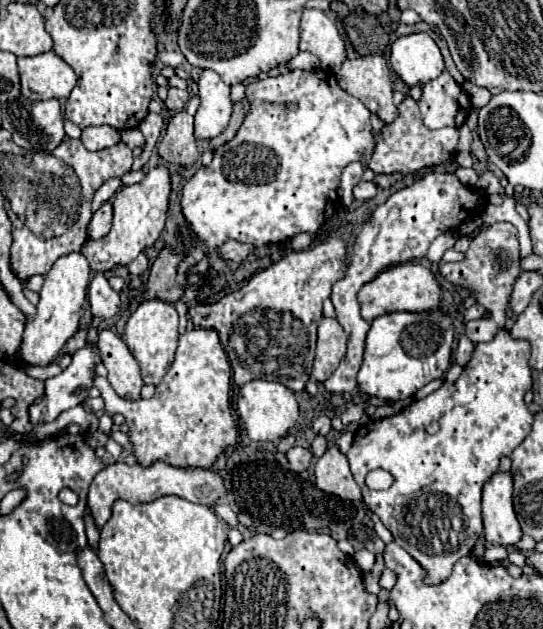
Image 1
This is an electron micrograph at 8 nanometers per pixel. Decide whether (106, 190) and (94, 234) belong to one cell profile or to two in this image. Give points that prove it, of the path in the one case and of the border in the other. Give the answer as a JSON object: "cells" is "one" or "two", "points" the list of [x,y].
{"cells":"two","points":[[93,213],[96,213],[97,210],[100,210],[101,206],[106,201],[110,201]]}

